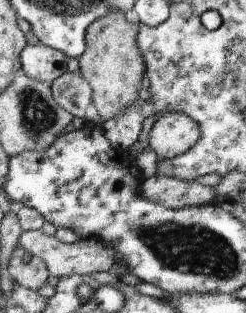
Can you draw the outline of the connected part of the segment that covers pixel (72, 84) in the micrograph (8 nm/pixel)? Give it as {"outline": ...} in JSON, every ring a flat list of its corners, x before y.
{"outline":[[67,71,53,81,52,95,64,111,78,118,86,119,91,113,92,90,80,71]]}

